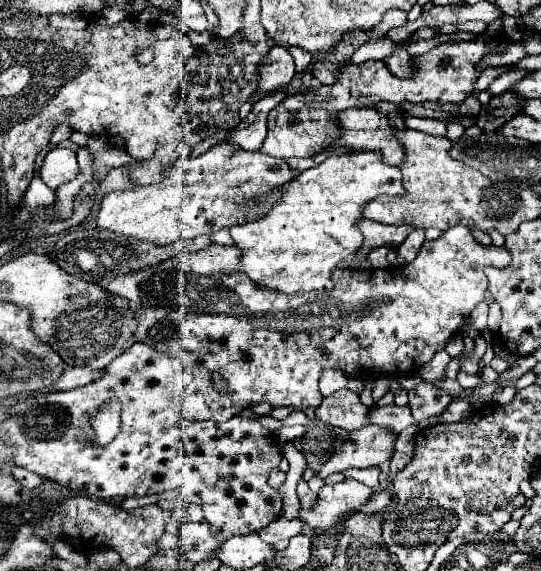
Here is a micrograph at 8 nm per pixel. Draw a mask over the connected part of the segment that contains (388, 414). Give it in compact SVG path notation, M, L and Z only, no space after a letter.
M389 405L389 407L373 407L369 411L369 423L379 425L379 427L387 427L391 433L401 433L403 429L407 429L409 425L413 425L413 417L409 407L397 407L397 405Z

